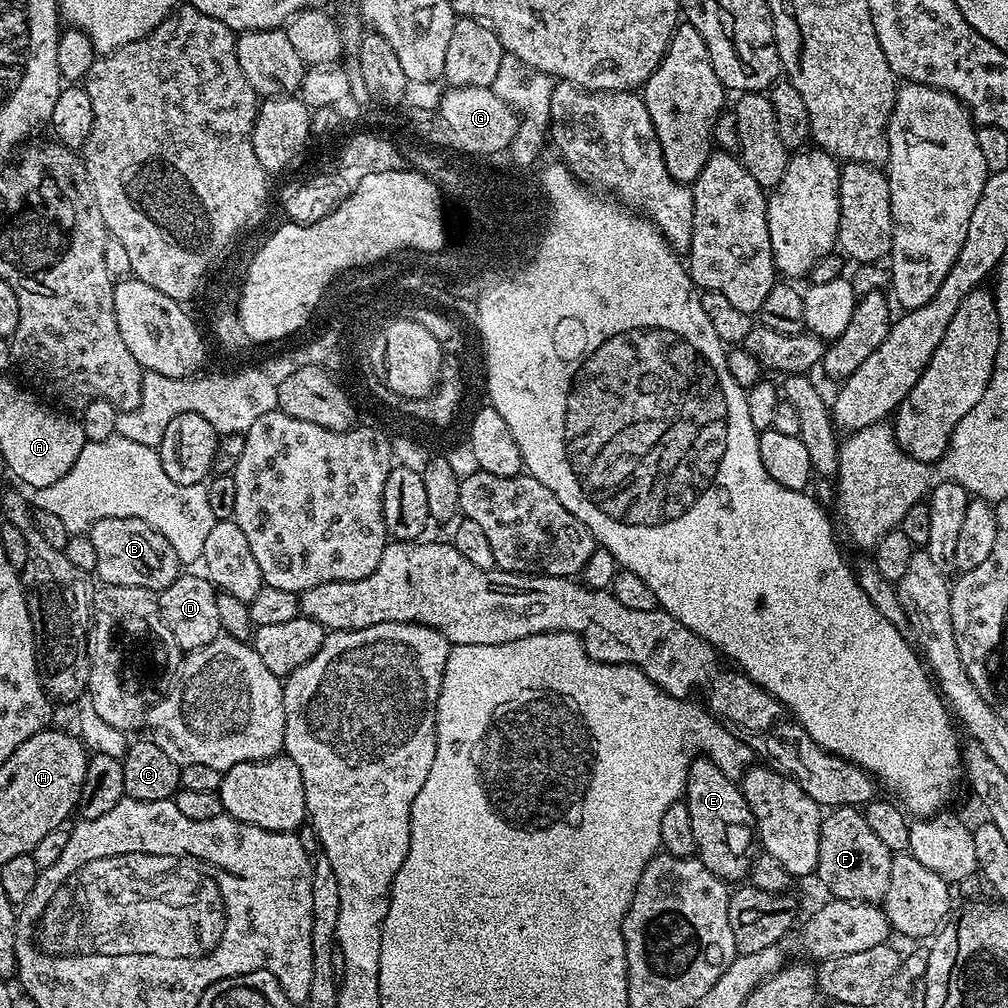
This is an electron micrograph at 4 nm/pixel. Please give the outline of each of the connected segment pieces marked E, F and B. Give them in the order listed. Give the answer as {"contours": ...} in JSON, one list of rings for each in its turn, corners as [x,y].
{"contours":[[[[698,758],[690,766],[683,799],[690,810],[690,826],[694,830],[696,856],[722,881],[743,881],[752,867],[754,855],[754,825],[752,811],[746,798],[740,793],[737,781],[731,780],[714,762]]],[[[845,806],[831,809],[821,819],[820,837],[818,838],[818,862],[814,873],[815,879],[824,883],[829,897],[855,904],[879,905],[886,894],[886,886],[890,886],[890,866],[893,852],[886,850],[884,843],[870,830],[863,811],[856,806]]],[[[102,518],[96,521],[93,528],[88,529],[86,535],[93,543],[97,566],[94,571],[95,578],[100,579],[101,585],[110,586],[138,586],[159,594],[163,588],[170,586],[182,574],[182,565],[178,554],[174,554],[174,546],[154,526],[142,522],[138,518]]]]}

